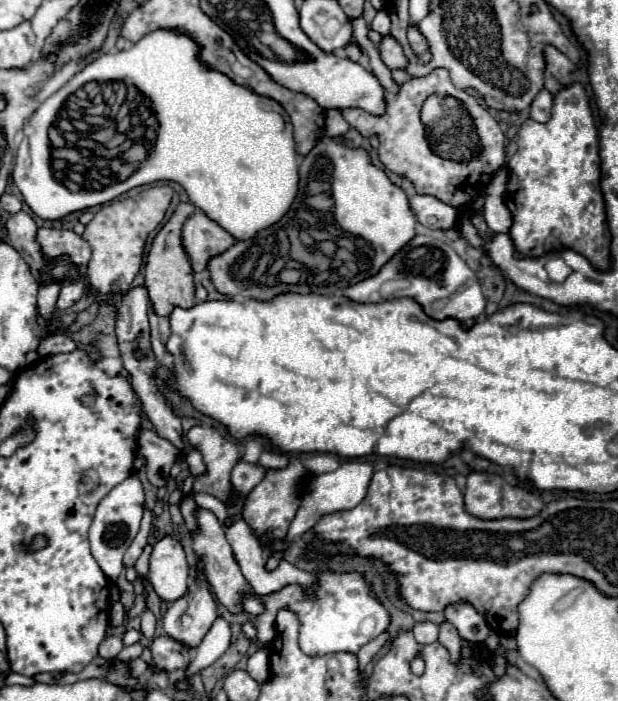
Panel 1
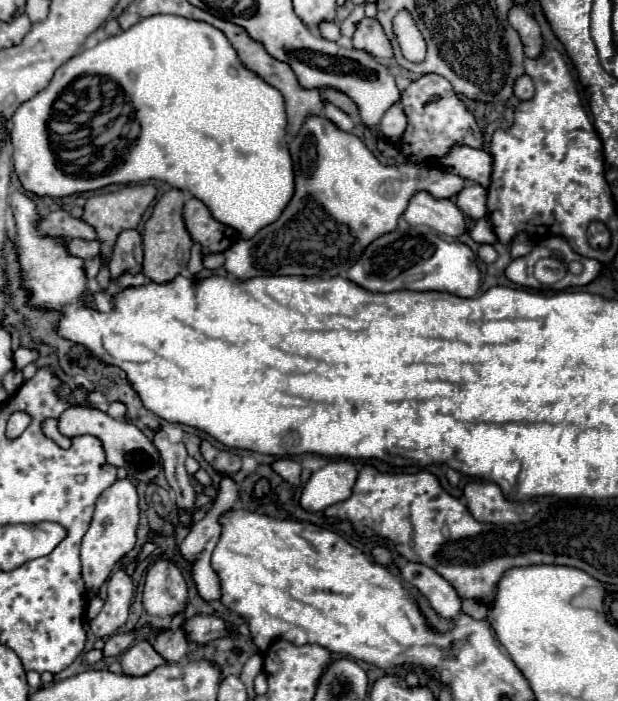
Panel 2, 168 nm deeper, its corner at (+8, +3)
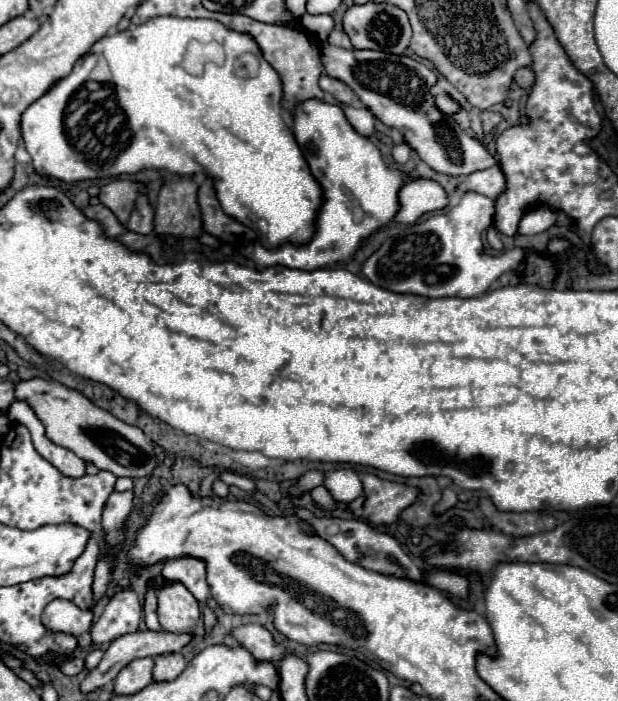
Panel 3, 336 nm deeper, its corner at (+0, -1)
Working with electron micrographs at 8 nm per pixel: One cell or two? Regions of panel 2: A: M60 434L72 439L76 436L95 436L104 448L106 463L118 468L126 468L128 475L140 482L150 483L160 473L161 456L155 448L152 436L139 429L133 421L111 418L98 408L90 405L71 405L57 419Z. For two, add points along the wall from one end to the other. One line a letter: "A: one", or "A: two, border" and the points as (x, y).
A: one

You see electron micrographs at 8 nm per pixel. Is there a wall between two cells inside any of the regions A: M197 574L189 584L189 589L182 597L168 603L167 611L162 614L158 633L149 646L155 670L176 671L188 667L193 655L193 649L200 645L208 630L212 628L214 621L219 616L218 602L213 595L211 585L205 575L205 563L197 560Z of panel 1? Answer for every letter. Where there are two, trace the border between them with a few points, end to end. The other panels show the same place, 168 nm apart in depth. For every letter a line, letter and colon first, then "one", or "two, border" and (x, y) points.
A: two, border (161, 632), (179, 640), (192, 649)

